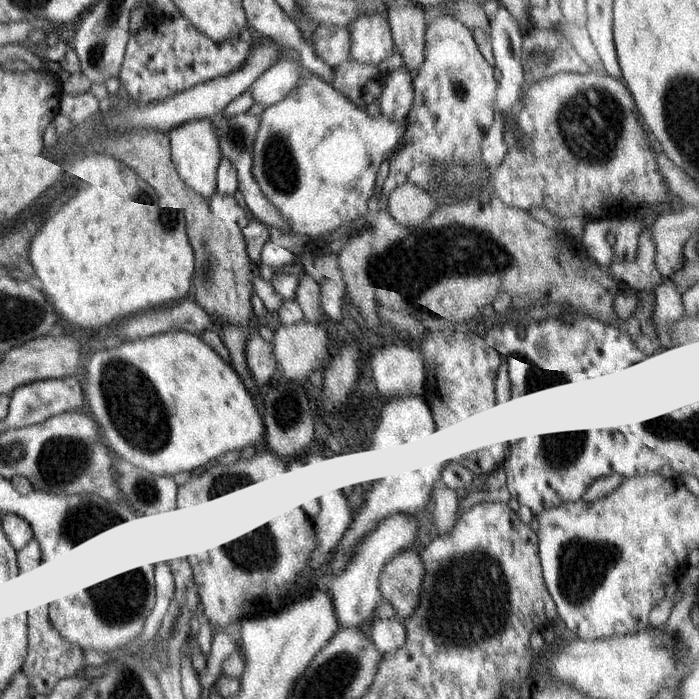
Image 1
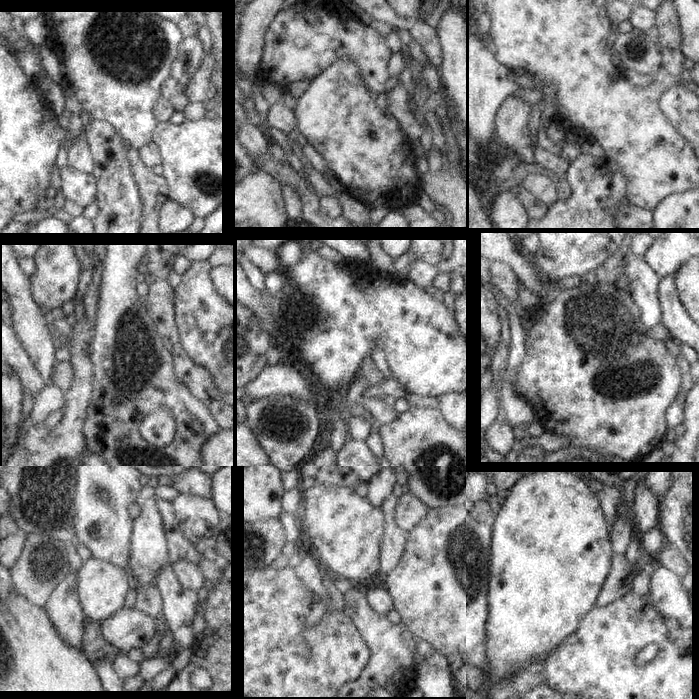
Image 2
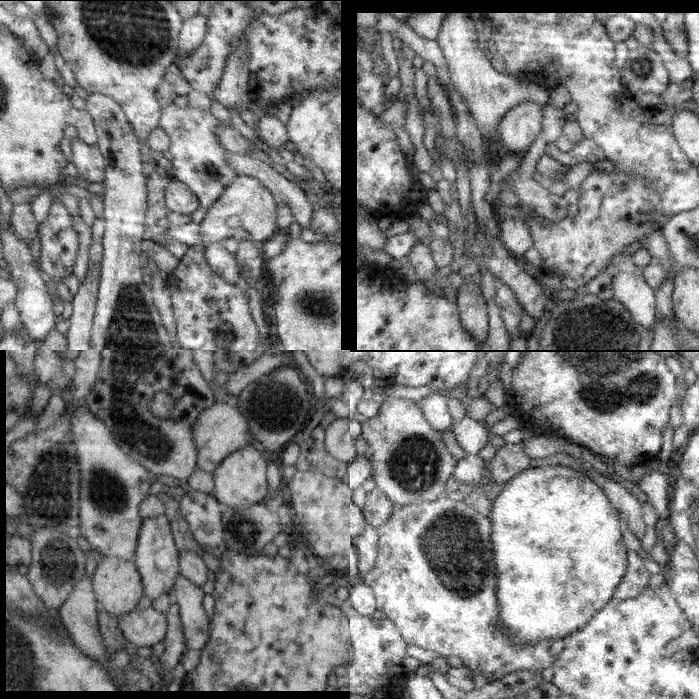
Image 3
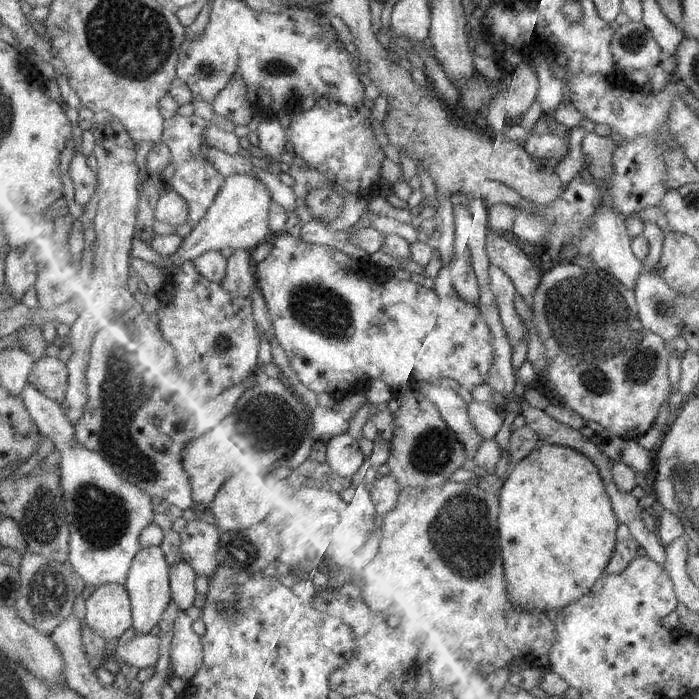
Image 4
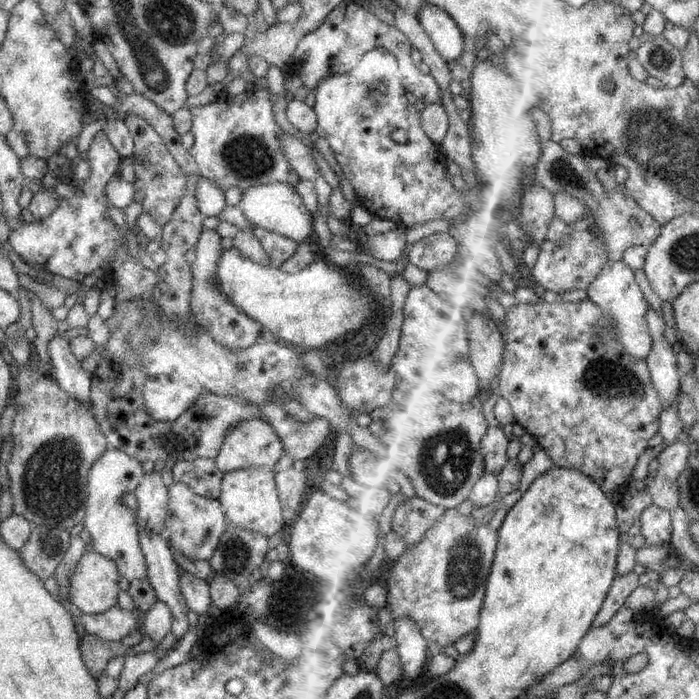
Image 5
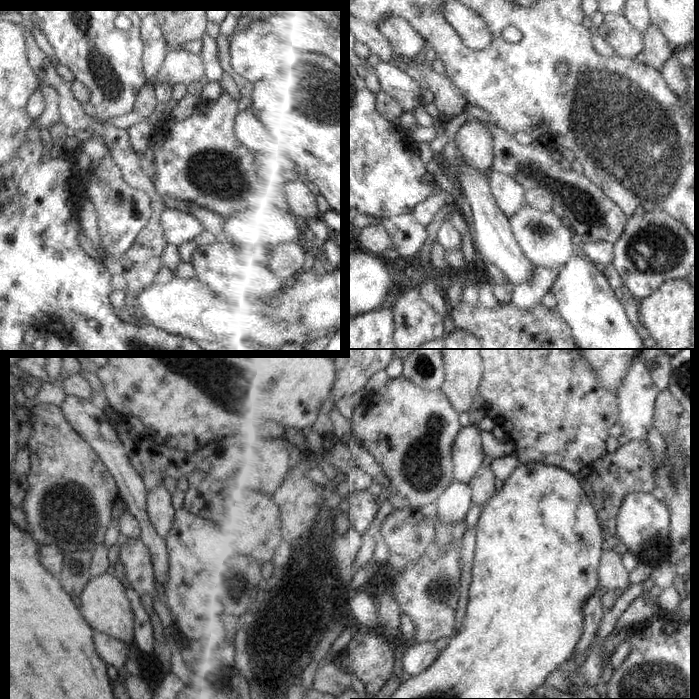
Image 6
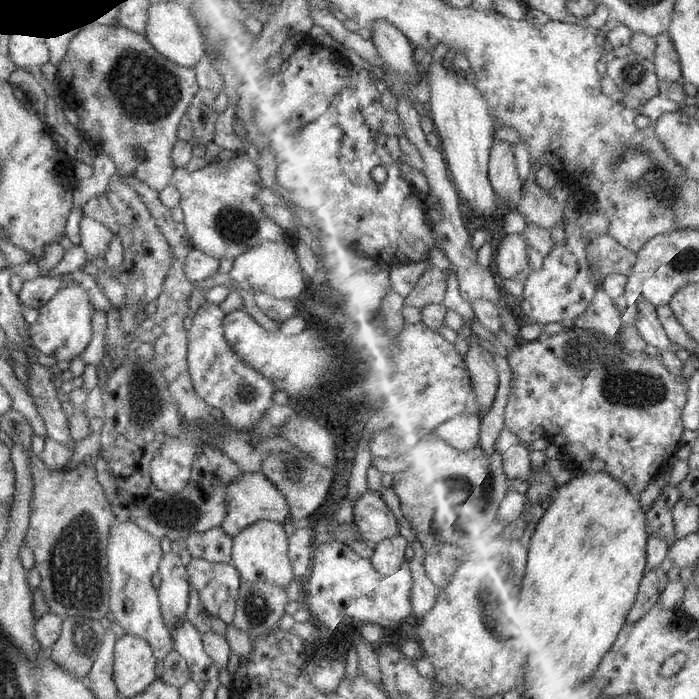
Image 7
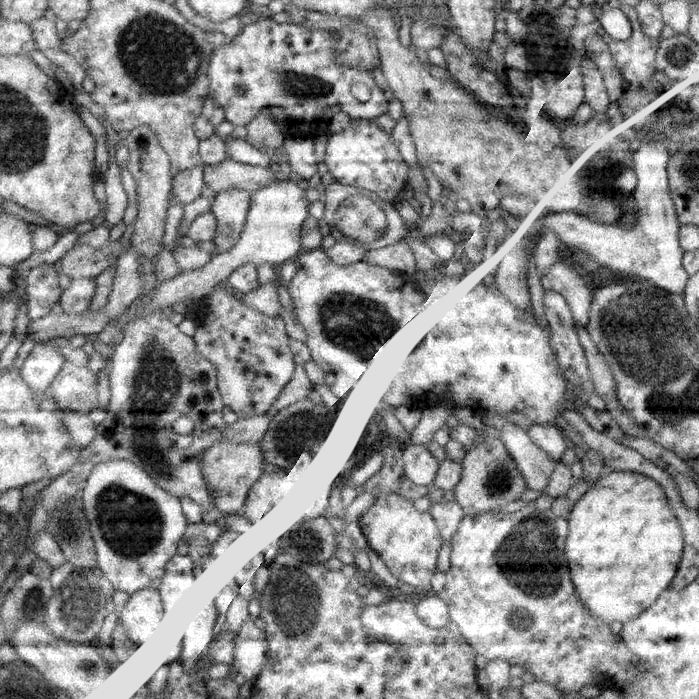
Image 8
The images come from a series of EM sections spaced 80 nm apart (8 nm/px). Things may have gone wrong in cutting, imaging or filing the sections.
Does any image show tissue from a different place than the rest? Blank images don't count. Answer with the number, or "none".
1

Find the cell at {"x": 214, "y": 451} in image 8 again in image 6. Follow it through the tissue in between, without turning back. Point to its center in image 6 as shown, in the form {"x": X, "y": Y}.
{"x": 261, "y": 465}

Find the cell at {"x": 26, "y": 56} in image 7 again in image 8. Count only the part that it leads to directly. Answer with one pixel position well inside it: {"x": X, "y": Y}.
{"x": 72, "y": 5}

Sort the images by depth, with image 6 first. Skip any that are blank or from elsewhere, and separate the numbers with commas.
6, 5, 7, 2, 3, 4, 8

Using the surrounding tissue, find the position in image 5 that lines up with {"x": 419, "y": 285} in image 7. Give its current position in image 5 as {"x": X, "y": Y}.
{"x": 425, "y": 245}

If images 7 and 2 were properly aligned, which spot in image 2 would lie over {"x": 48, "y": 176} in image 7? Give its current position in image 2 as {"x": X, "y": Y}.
{"x": 31, "y": 125}

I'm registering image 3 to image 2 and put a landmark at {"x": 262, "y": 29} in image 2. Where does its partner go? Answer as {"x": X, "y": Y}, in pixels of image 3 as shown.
{"x": 251, "y": 39}

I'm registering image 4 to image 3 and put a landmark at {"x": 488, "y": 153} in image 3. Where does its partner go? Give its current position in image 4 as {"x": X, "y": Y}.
{"x": 471, "y": 150}

